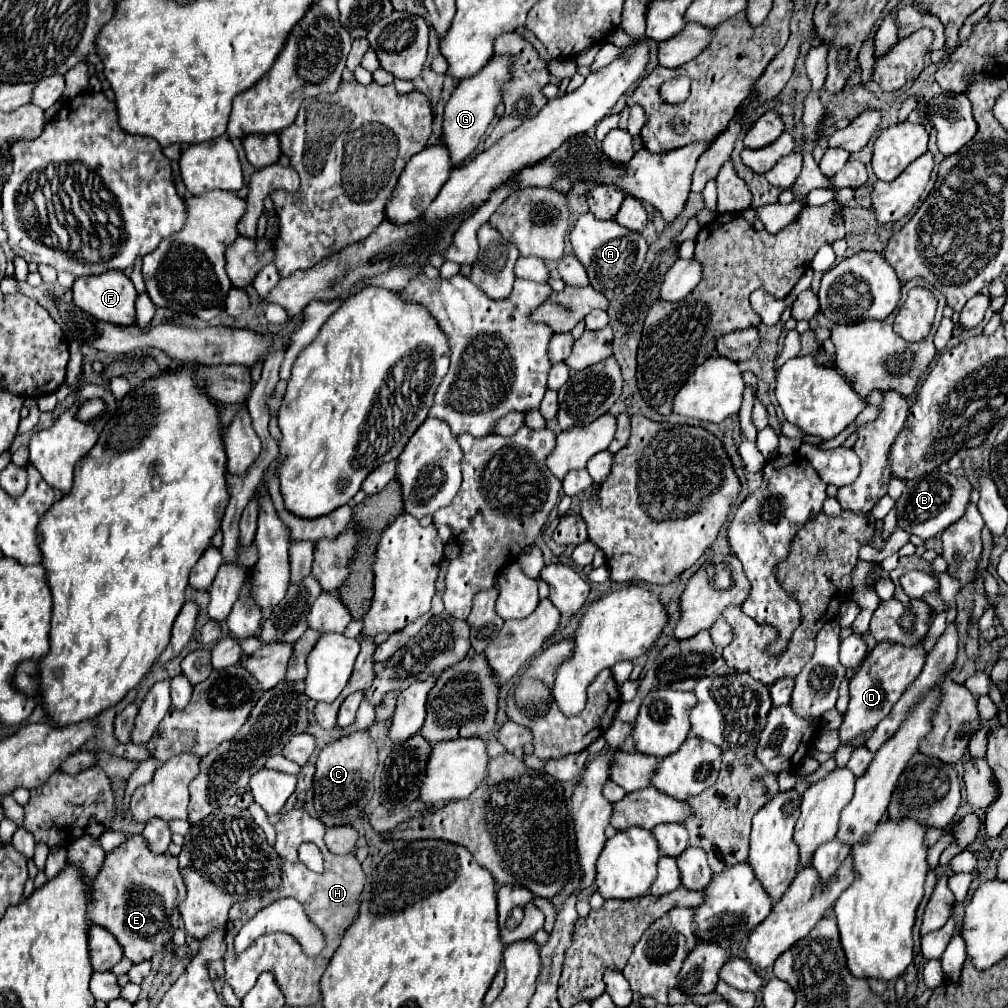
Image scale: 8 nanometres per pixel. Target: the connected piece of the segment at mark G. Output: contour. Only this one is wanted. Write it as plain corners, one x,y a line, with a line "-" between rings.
495,56
483,66
475,76
465,78
459,82
457,90
451,94
447,106
445,106
445,116
443,116
443,128
441,128
441,144
449,150
451,154
451,166
457,168
465,158
477,148
481,136
485,134
487,126
491,124
495,116
495,108
501,102
501,88
509,82
511,78
511,62
513,58
507,56

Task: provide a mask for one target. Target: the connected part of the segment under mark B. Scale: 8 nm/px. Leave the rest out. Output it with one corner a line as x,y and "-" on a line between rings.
933,470
925,476
907,480
903,494
895,500
897,528
915,534
921,540
929,540
965,514
965,508
969,504
969,494
971,494
969,480
963,476
955,476
951,472

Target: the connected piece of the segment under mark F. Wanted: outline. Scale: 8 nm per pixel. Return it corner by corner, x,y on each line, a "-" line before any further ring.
111,270
105,274
87,274
87,278
77,278
73,284
73,302
81,310
103,322
119,326
135,324
135,300
137,300
137,290
133,282
119,270

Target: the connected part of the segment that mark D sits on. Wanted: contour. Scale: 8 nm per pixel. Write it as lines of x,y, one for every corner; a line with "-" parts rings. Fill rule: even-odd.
877,644
875,650
869,654
865,664
855,672
853,680
849,682
849,706
845,712
845,720
839,728
839,740
849,742
867,730
873,730
881,718
889,714
893,704
901,698
905,688
919,676
921,668
925,664
925,652
923,644
917,644
913,648
897,646
897,644

